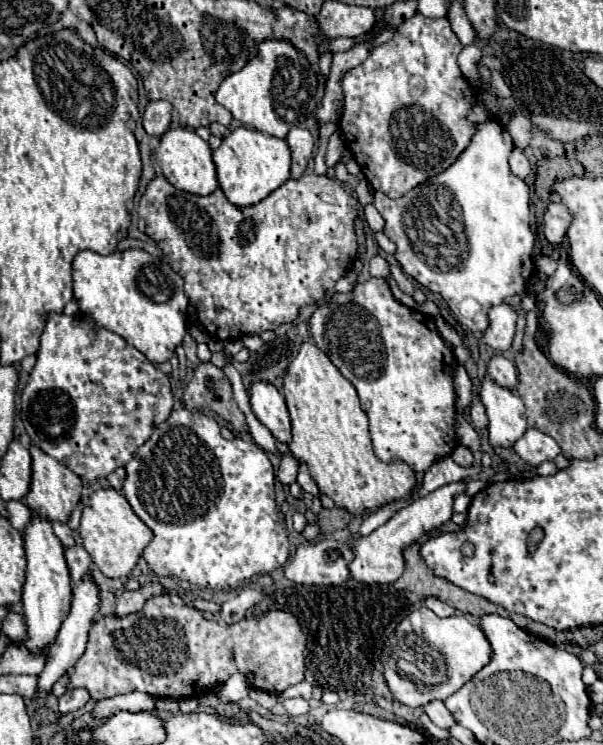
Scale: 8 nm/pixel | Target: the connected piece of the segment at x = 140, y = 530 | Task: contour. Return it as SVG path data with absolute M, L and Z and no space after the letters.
M113 488L95 490L89 496L81 514L79 536L81 536L83 548L93 558L93 564L109 578L129 576L139 556L143 554L145 546L153 540L153 532L135 516L125 496Z

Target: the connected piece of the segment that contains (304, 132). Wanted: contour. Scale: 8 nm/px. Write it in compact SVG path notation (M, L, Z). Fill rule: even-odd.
M291 128L287 134L287 144L291 150L291 178L299 178L313 154L315 140L307 128Z

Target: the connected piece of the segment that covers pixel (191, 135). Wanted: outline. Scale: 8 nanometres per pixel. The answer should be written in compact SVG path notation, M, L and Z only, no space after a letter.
M169 128L155 148L155 164L163 172L163 176L177 188L191 194L207 196L217 188L217 174L215 164L211 160L211 148L205 140L201 140L193 128Z

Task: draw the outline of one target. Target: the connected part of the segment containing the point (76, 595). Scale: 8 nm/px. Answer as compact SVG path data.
M89 578L89 580L83 580L79 584L73 586L73 602L71 602L71 612L67 616L67 620L63 622L55 642L49 646L49 652L47 652L47 664L45 664L45 670L39 674L39 682L37 682L37 698L39 700L45 700L49 694L51 694L51 688L53 684L67 672L75 666L75 662L83 656L85 652L85 646L87 646L87 632L91 628L91 622L93 622L93 616L97 614L97 608L99 608L99 590L97 590L97 584Z

